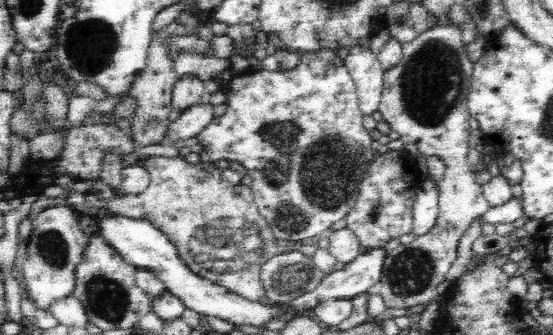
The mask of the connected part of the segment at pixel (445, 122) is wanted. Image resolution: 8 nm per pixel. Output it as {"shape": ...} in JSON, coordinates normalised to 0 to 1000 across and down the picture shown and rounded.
{"shape":[[[790,78],[772,99],[758,104],[754,116],[729,131],[725,179],[696,209],[687,316],[684,331],[693,361],[707,376],[709,400],[720,406],[732,430],[747,427],[758,442],[761,463],[792,463],[807,487],[803,531],[796,540],[796,585],[792,594],[792,651],[787,672],[769,701],[752,704],[749,719],[722,728],[714,743],[696,755],[689,836],[680,869],[694,893],[698,916],[740,919],[749,910],[776,910],[794,904],[801,910],[805,881],[790,875],[790,851],[805,839],[819,779],[826,773],[826,731],[834,707],[844,696],[848,672],[870,648],[886,618],[872,579],[872,552],[859,543],[859,525],[848,513],[854,478],[850,436],[850,337],[844,296],[854,251],[854,209],[857,188],[846,176],[843,155],[844,107],[828,81]]]}

